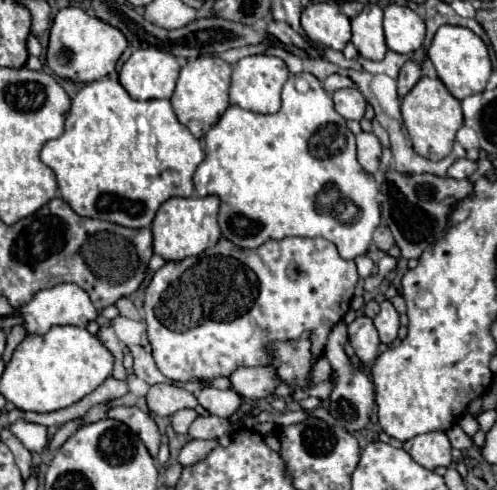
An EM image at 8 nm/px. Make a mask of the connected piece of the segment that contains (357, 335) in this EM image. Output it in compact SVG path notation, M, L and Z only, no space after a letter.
M358 316L348 326L348 336L350 336L350 344L362 364L372 364L378 358L380 340L378 340L378 332L368 316Z

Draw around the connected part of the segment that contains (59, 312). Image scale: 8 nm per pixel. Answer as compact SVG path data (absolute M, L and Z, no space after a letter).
M56 284L52 288L44 288L44 290L36 292L30 302L26 302L24 306L20 306L16 310L16 314L22 318L24 330L28 334L46 334L56 324L74 324L74 326L86 328L86 324L96 318L96 308L92 306L88 294L80 286Z

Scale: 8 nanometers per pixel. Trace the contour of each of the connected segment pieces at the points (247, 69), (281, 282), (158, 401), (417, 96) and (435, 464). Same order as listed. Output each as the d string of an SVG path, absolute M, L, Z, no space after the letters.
M258 54L242 58L232 72L232 86L230 86L230 104L236 104L244 110L258 112L258 114L274 114L280 108L280 90L286 82L290 72L286 64L276 56Z
M220 238L216 246L204 250L198 256L184 258L180 262L166 262L152 278L150 286L146 288L146 298L144 298L144 314L146 314L146 324L148 324L148 340L152 346L152 356L156 360L158 370L170 378L172 382L188 382L192 378L198 380L214 380L218 376L232 376L234 370L242 366L264 366L272 360L272 344L274 342L288 342L296 340L302 334L308 334L312 338L312 362L316 362L318 356L322 356L326 340L330 330L344 318L344 314L350 308L350 300L354 296L354 288L358 282L358 270L354 260L344 260L340 258L336 246L324 238L284 238L284 240L268 240L260 248L246 250L240 248L226 238Z
M174 384L150 386L146 400L148 400L150 412L158 414L158 416L172 416L174 412L178 412L182 408L196 408L198 406L198 400L192 392L188 392L186 388L174 386Z
M422 76L418 84L402 98L402 120L408 136L412 138L414 150L424 158L440 160L452 150L456 130L462 126L462 108L440 78Z
M428 432L418 434L416 438L410 438L404 442L404 450L424 468L436 470L440 466L452 464L452 446L444 432Z

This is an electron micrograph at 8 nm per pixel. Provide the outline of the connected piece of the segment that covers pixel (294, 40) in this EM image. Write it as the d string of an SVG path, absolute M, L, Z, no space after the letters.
M270 20L268 26L266 26L266 32L270 32L272 36L276 36L280 42L284 44L294 44L294 46L306 46L304 44L304 38L298 36L286 22L276 22L276 20Z

